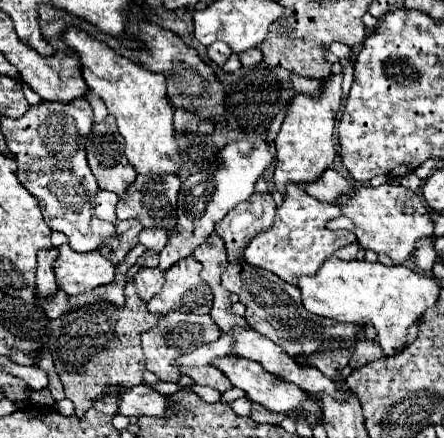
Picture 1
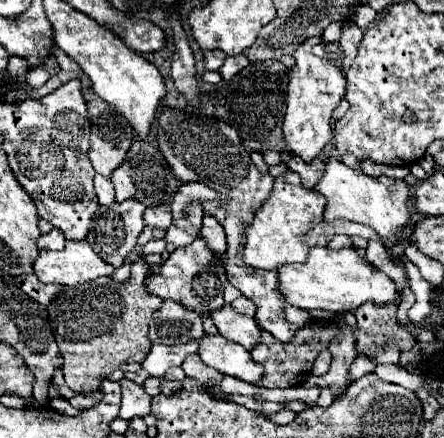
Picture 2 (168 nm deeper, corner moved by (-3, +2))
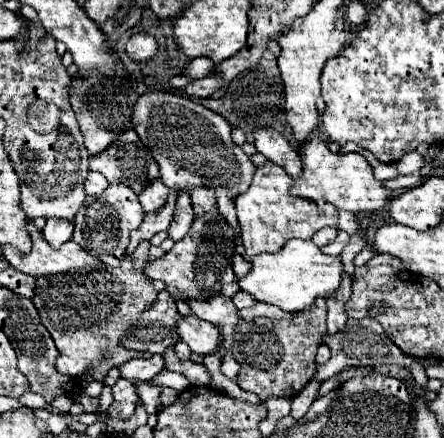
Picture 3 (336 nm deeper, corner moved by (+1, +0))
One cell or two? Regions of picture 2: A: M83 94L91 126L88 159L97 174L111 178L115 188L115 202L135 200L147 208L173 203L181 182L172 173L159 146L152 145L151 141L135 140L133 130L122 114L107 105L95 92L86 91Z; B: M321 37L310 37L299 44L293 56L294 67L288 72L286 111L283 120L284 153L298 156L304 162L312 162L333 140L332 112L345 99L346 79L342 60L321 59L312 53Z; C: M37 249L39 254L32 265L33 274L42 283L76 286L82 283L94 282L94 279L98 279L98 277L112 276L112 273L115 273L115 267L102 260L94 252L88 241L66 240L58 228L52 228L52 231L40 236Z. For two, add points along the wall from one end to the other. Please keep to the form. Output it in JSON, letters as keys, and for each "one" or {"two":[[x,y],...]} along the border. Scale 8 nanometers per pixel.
{"A":{"two":[[134,140],[131,142],[123,161],[113,171],[111,178]]},"B":"one","C":{"two":[[66,240],[61,249],[39,250]]}}

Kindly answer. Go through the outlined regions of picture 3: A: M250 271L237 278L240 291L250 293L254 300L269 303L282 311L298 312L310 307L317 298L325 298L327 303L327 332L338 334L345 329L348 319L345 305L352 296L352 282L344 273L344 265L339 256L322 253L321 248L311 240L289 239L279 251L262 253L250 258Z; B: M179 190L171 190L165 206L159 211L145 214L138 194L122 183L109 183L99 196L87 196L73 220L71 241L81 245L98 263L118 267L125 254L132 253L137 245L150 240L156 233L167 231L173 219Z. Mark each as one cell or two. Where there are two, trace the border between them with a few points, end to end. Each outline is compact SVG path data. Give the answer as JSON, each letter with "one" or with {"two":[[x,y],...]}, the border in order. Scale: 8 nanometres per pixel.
{"A":{"two":[[344,273],[336,291],[325,298]]},"B":{"two":[[144,213],[141,222],[128,236],[125,248],[126,253]]}}

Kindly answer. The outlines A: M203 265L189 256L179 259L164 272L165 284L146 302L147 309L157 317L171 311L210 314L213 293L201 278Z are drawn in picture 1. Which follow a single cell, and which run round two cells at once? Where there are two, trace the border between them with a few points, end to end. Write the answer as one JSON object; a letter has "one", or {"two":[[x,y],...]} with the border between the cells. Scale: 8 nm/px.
{"A":"one"}

